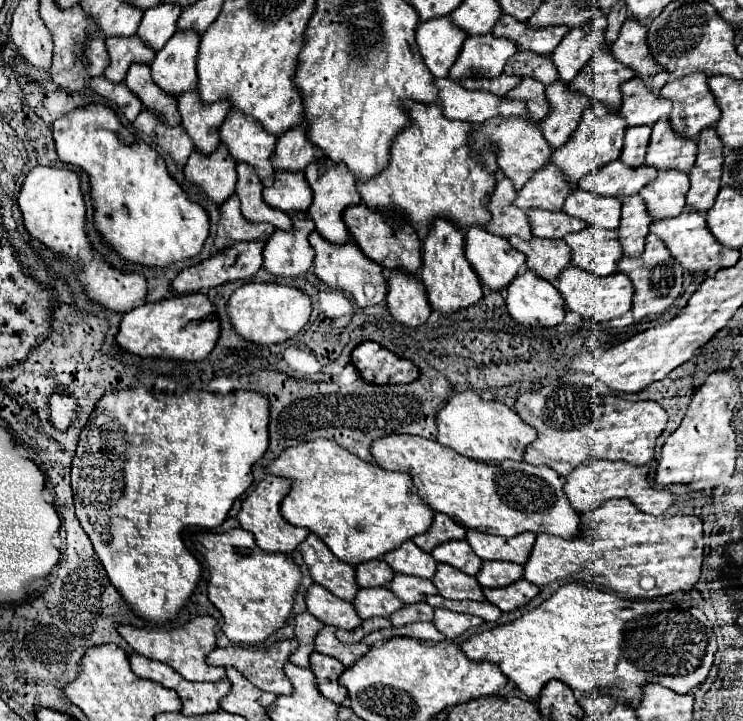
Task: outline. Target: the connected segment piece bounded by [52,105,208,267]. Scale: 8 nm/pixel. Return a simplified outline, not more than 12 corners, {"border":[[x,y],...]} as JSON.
{"border":[[104,105],[56,119],[126,263],[192,259],[208,215]]}

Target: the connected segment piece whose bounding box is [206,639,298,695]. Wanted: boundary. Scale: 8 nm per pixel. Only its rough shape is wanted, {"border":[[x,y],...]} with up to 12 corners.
{"border":[[298,639],[270,649],[216,647],[208,665],[234,667],[262,691],[290,695],[284,663]]}

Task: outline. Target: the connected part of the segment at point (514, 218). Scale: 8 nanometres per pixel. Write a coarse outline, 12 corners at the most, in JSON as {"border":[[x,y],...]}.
{"border":[[500,177],[486,209],[486,231],[506,239],[532,237],[526,213],[512,205],[516,193]]}

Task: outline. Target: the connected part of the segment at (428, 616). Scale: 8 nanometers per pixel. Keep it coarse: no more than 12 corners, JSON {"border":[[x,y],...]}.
{"border":[[426,601],[404,605],[390,615],[394,627],[432,621],[434,609]]}

